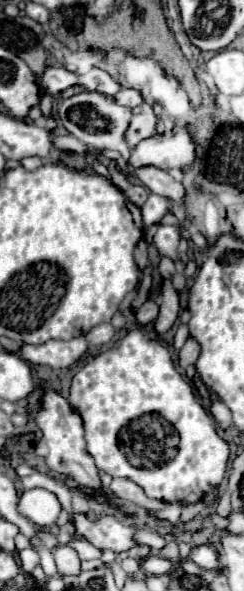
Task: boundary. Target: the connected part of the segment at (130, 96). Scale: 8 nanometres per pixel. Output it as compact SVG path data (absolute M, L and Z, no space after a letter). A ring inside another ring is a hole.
M121 89L115 95L115 101L119 105L125 105L125 107L131 107L133 109L133 107L137 107L137 105L143 103L143 97L141 97L141 93L137 89Z

